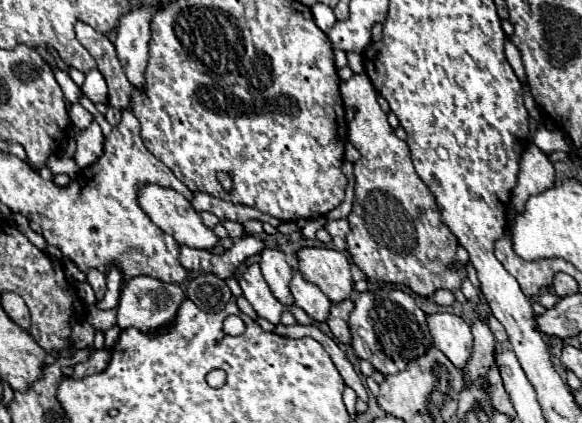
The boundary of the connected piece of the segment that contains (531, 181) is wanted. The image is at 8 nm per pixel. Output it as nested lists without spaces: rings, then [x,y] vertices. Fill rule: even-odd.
[[[530,144],[520,160],[518,184],[512,192],[510,210],[520,212],[530,196],[542,194],[552,186],[554,186],[554,166],[538,146]]]

